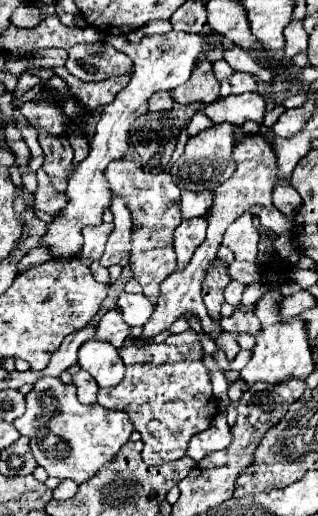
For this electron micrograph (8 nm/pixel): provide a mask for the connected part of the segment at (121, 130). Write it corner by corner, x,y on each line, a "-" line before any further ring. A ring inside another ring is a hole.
167,32
161,36
145,36
141,38
141,42
131,44
125,42
123,36
107,36
105,40
115,46
117,50
121,50
123,54
127,54
133,64
135,64
135,74
131,76
129,84
115,96
115,100
111,104
107,104
103,108
103,120
99,120
97,128
95,128
95,136
89,142
89,156
75,166
75,172
69,180
69,188
67,188
67,196
69,196
69,204
67,208
61,212
61,216
55,216
53,222
49,222
47,234
43,236
45,242
49,244
51,252
55,258
71,258
75,256
75,252
79,252
83,238
81,238
81,230
85,226
99,226
103,220
103,210
111,204
111,192
107,190
107,182
105,182
105,168
111,160
123,158
127,154
127,132
129,126
135,118
139,118
141,114
147,112
147,100
161,90
173,90
181,84
185,84
191,76
191,70
195,68
197,60
207,58
207,54
213,50
217,34
209,32
209,34
189,34
189,32

